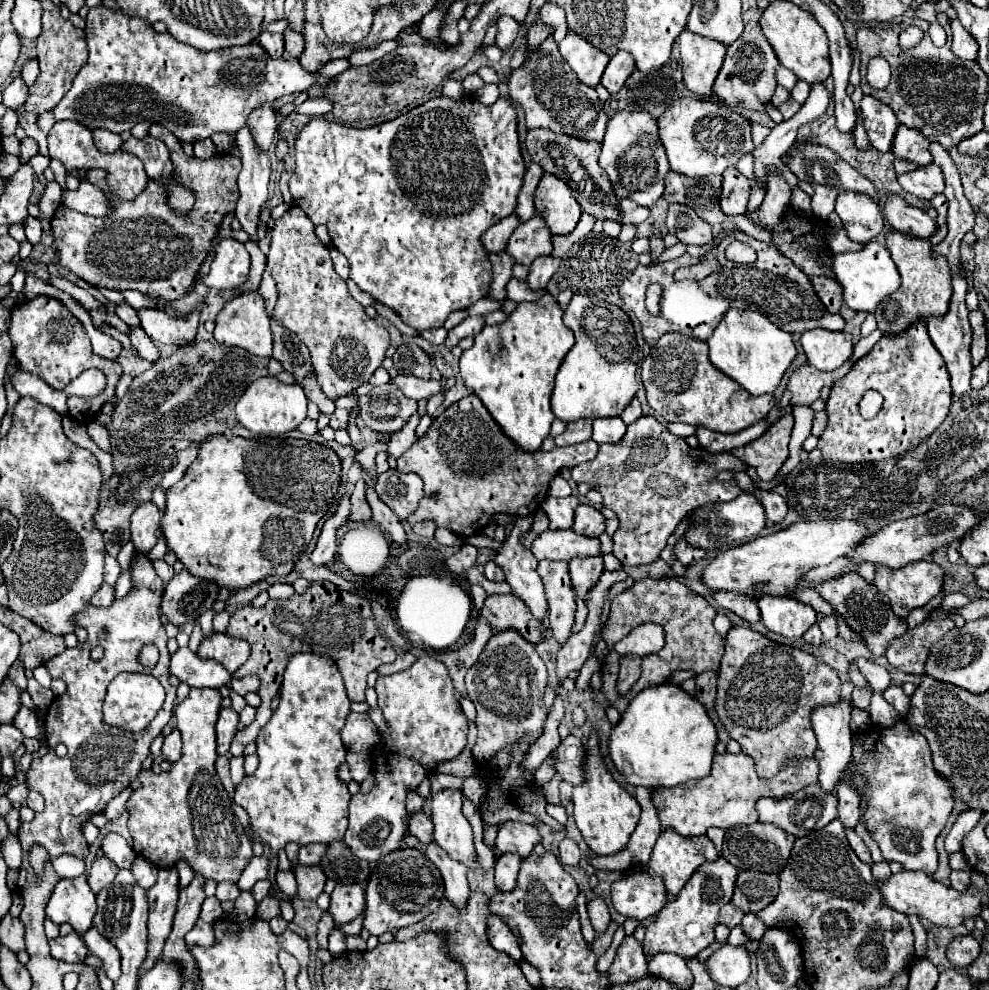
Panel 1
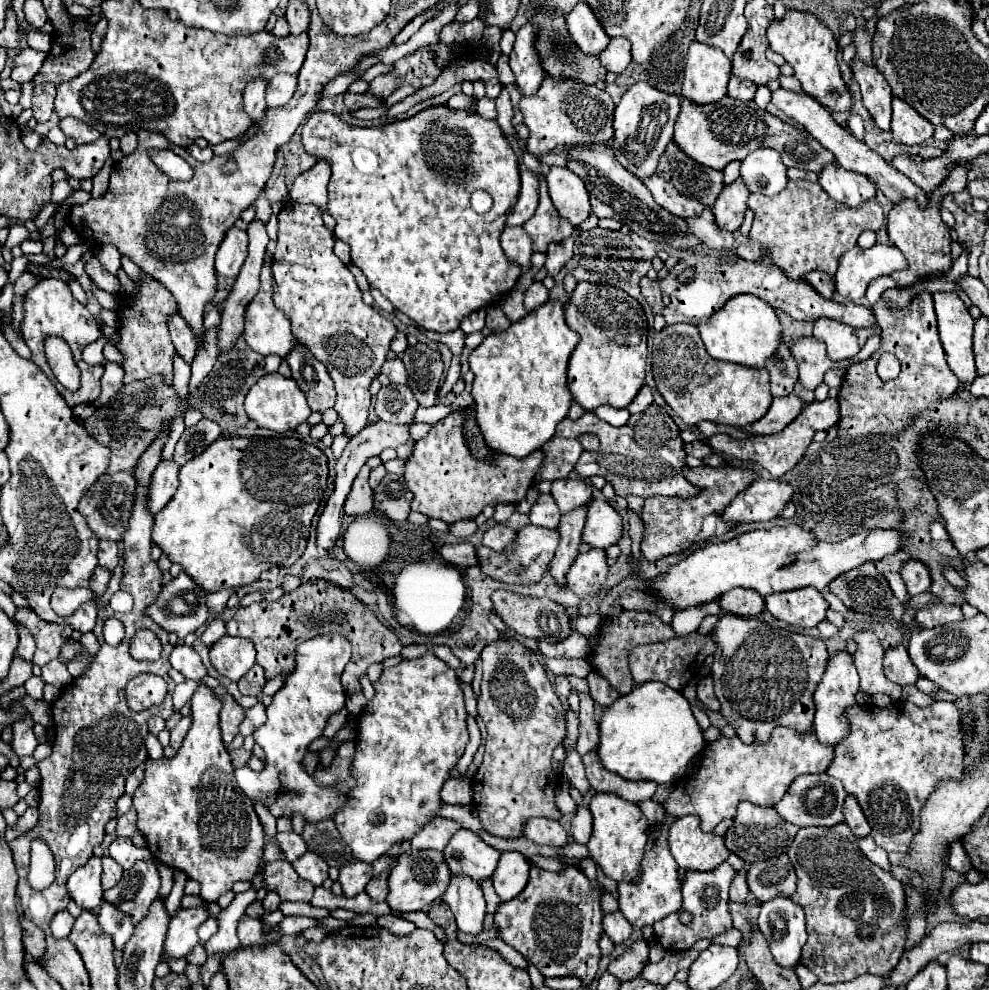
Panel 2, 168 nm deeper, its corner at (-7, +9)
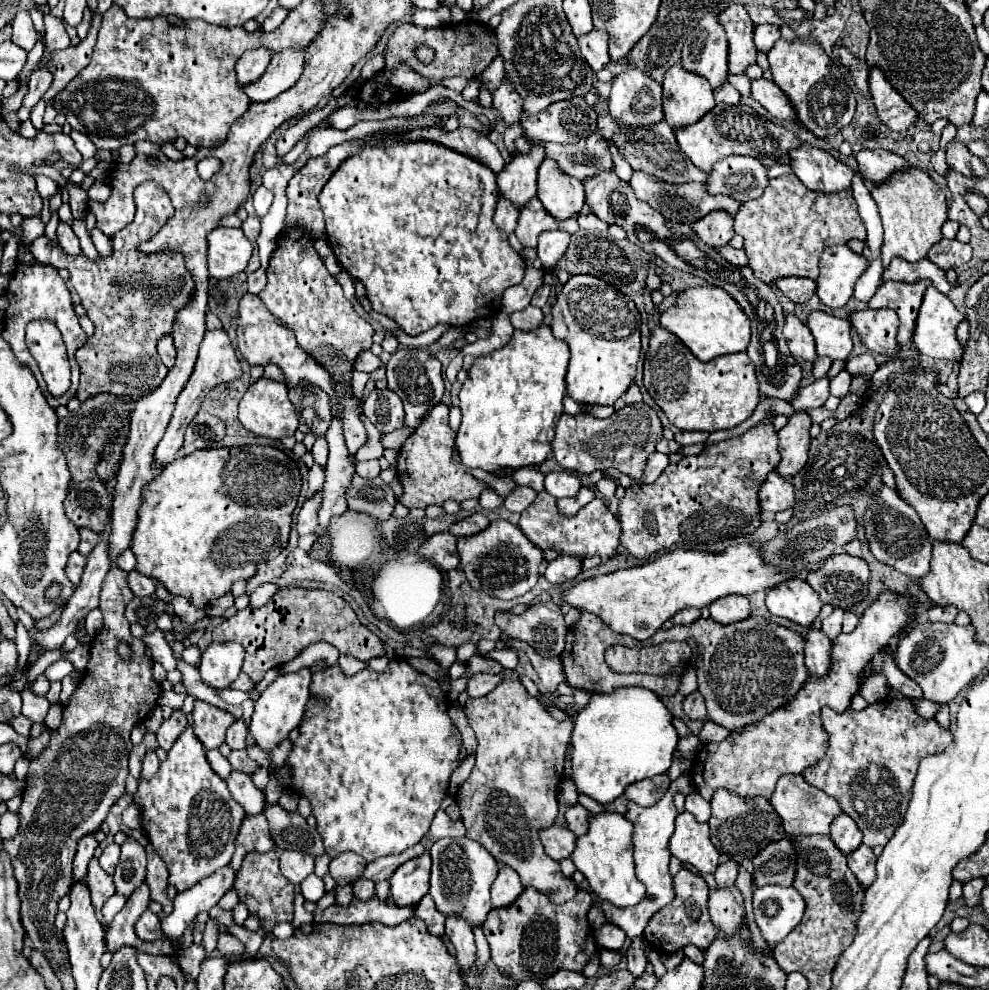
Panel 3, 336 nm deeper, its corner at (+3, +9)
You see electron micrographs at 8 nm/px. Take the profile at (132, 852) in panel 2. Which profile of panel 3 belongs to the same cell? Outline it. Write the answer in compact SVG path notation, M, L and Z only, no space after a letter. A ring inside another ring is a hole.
M110 844L104 848L102 856L100 856L100 866L108 872L108 874L114 874L114 868L120 860L120 846L118 844Z

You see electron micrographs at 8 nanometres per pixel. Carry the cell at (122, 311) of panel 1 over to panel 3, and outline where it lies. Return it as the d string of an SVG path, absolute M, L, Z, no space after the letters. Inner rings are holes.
M58 224L58 244L62 246L62 250L70 256L80 256L82 254L82 248L80 248L80 242L76 238L76 234L72 232L70 224Z

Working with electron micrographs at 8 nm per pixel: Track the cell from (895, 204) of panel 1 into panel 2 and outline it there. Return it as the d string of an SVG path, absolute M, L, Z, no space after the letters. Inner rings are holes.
M778 88L776 92L772 92L772 102L792 120L796 120L814 140L818 140L826 150L830 150L836 158L836 162L846 168L846 170L854 170L854 172L860 172L864 176L868 176L870 180L876 182L876 186L886 194L886 198L896 204L904 198L912 198L916 200L920 206L926 206L928 204L928 198L926 198L926 192L922 188L918 188L908 176L900 174L896 168L892 168L888 162L884 162L874 150L870 150L864 142L858 142L856 138L852 138L852 134L848 130L844 130L840 124L836 124L836 120L830 116L828 110L824 110L812 96L808 94L798 94L798 92L790 92L790 90L784 90L784 88Z

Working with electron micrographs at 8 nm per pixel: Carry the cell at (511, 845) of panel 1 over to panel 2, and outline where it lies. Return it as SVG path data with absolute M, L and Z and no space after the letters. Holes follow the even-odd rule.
M530 818L524 824L524 836L536 844L550 844L550 846L566 846L568 832L556 820L548 818Z

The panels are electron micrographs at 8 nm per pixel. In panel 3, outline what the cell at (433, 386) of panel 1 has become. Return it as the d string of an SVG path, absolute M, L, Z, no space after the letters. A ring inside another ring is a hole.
M370 350L362 352L358 356L358 362L354 364L354 368L360 370L360 372L372 372L372 370L378 370L380 366L382 366L382 360L378 356L374 356Z

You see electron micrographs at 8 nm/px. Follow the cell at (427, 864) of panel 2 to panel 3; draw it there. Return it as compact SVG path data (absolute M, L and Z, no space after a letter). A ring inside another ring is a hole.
M429 852L404 862L390 876L390 896L396 906L414 906L428 894L431 856Z

